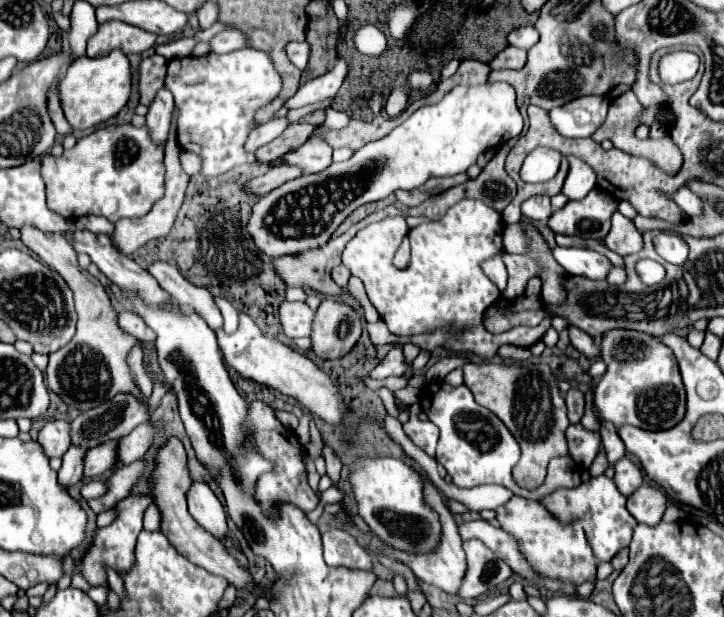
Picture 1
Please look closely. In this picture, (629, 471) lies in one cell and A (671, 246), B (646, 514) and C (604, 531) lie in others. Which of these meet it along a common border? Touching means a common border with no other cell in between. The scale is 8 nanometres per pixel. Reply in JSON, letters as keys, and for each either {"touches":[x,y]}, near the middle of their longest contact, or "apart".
{"A":"apart","B":{"touches":[634,491]},"C":{"touches":[617,488]}}

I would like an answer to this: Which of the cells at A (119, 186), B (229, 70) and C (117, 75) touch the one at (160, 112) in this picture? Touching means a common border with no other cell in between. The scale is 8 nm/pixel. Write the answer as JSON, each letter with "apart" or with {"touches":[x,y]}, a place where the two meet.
{"A":{"touches":[151,136]},"B":{"touches":[171,93]},"C":"apart"}

